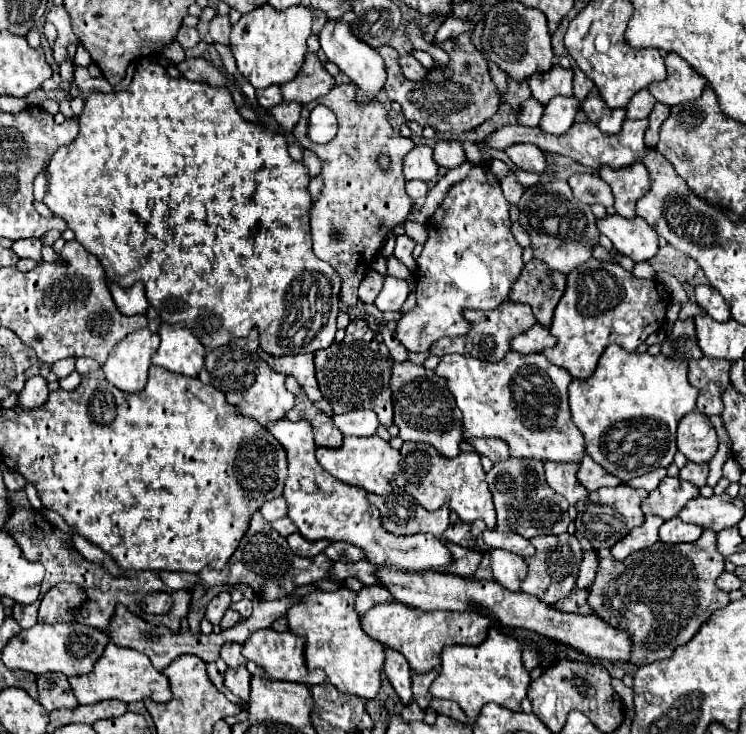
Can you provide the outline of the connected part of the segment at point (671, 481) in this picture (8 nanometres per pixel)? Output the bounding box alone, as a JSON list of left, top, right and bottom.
[641,477,699,521]

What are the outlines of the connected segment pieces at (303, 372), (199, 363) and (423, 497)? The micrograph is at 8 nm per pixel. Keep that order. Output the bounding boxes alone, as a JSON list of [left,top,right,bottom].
[[261,353,321,401],[153,323,207,377],[395,441,495,529]]

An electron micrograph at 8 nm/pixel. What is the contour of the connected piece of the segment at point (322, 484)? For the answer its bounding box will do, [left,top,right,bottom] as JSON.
[267,419,453,571]

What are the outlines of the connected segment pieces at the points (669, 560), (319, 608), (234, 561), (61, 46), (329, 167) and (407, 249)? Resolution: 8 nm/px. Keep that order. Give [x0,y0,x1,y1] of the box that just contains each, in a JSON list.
[[587,529,729,667],[287,587,385,699],[199,511,331,599],[47,7,79,65],[293,83,415,307],[395,235,415,271]]

